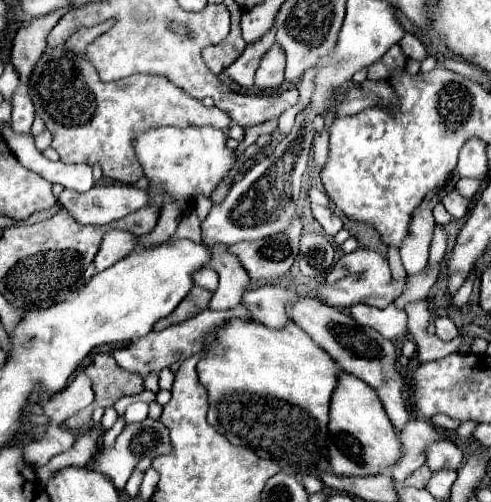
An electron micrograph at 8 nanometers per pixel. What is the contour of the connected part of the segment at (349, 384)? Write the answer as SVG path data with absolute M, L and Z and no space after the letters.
M344 371L338 373L338 385L330 401L328 439L330 469L336 475L376 475L390 469L400 457L400 441L394 425L386 417L374 389Z

